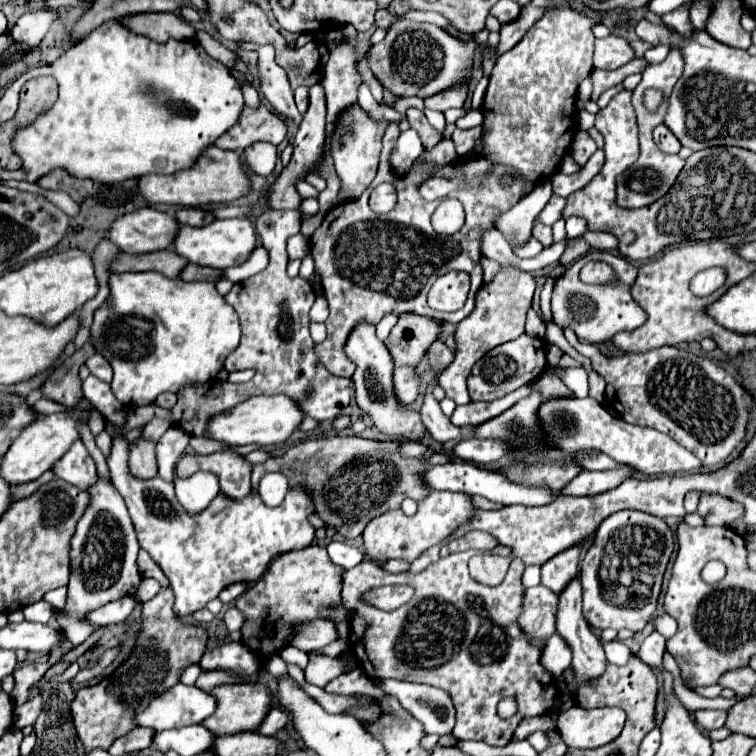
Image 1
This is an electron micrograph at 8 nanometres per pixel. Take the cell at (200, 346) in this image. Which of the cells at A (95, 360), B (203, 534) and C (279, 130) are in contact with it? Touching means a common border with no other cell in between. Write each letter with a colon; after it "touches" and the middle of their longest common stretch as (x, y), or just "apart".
A: touches (108, 364)
B: touches (116, 397)
C: apart

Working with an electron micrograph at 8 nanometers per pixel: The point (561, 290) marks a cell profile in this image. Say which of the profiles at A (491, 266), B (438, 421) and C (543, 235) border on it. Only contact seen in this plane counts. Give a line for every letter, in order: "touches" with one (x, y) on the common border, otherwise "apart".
A: apart
B: apart
C: apart

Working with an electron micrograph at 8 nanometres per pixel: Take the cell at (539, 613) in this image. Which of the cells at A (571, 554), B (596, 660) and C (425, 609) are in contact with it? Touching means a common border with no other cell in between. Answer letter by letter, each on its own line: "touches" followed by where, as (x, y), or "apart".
A: touches (549, 589)
B: touches (555, 614)
C: touches (520, 627)

